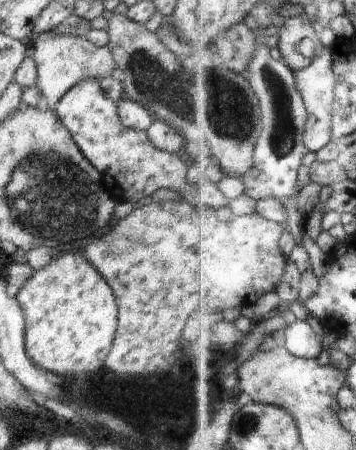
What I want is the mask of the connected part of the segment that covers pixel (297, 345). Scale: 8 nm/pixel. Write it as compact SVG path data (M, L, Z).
M312 319L296 320L296 323L291 325L292 327L288 327L286 331L288 349L294 351L294 355L298 357L318 359L320 353L327 347L324 346L323 332L318 330L316 323Z

